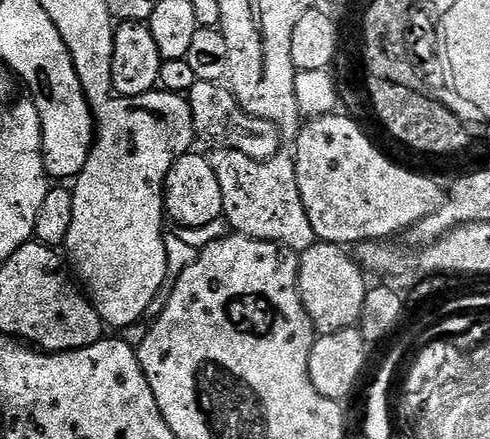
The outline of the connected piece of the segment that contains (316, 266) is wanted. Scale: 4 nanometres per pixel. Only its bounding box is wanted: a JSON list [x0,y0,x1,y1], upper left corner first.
[298,242,369,336]

